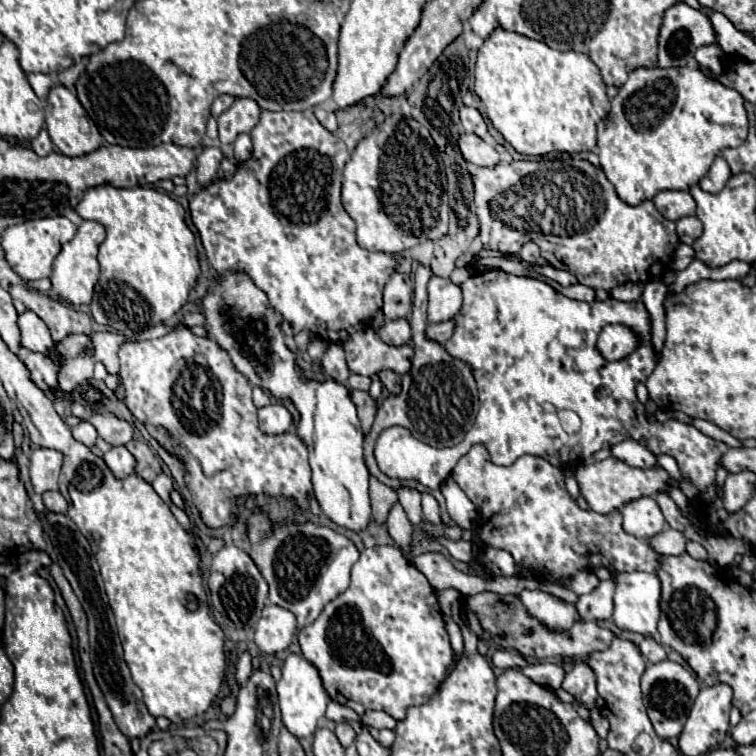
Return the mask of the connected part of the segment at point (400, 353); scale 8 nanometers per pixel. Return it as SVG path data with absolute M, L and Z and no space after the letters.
M371 327L364 328L349 336L344 342L346 362L354 374L372 376L384 368L394 370L398 374L406 374L410 370L410 346L390 346L378 338Z

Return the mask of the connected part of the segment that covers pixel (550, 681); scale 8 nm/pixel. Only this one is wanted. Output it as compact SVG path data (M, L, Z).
M530 664L528 668L524 668L524 674L528 678L532 678L536 684L544 686L544 688L550 688L550 690L558 690L562 680L564 680L564 670L560 664Z

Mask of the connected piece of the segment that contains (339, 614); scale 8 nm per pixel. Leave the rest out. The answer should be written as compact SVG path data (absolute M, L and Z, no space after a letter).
M396 546L366 548L352 566L348 590L330 600L316 622L300 630L298 642L304 658L318 668L322 684L334 702L354 708L358 714L366 710L384 710L394 720L406 718L410 706L428 702L452 662L452 646L436 590Z

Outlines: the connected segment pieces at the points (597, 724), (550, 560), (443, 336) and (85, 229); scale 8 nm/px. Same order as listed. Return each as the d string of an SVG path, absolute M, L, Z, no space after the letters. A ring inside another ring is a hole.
M594 708L592 714L590 714L590 722L592 722L596 734L598 734L600 738L606 738L606 734L608 734L608 730L610 730L610 724L606 722L606 718L602 718L602 714L598 714L596 708Z
M472 446L454 466L452 478L470 500L476 488L474 504L484 520L474 528L474 542L510 552L522 570L534 570L562 584L590 568L608 568L618 574L658 570L658 558L662 554L646 540L626 534L618 510L610 514L582 510L564 488L564 472L544 458L522 456L512 466L496 466L490 462L486 446Z
M450 318L450 320L446 320L446 322L430 324L430 326L426 328L426 334L428 334L428 338L432 338L432 340L436 340L436 342L446 344L446 342L450 340L450 336L454 334L454 326L456 326L456 322L454 322L454 318Z
M84 220L78 226L76 236L62 246L62 252L54 260L54 270L52 270L52 290L60 296L60 300L66 300L70 304L88 304L94 294L94 284L98 282L100 266L98 266L98 246L104 242L106 230L102 230L100 222L94 220Z

